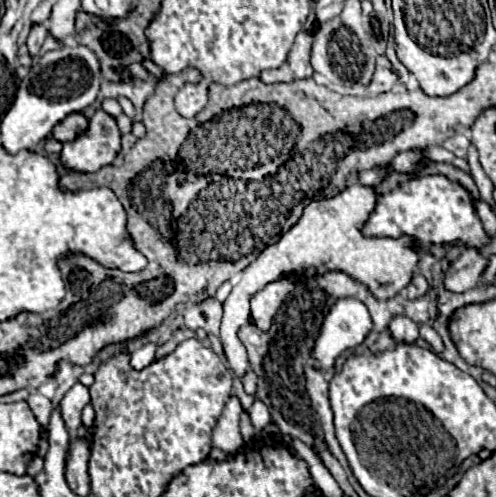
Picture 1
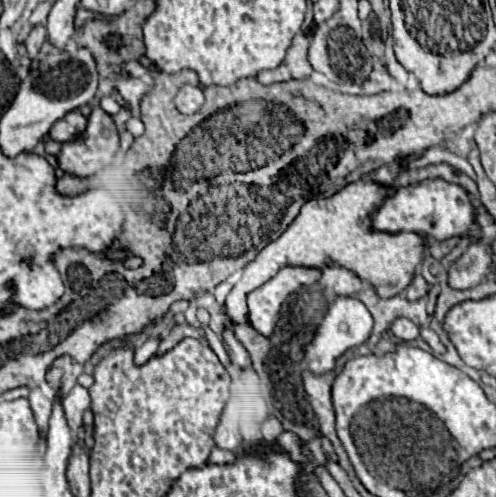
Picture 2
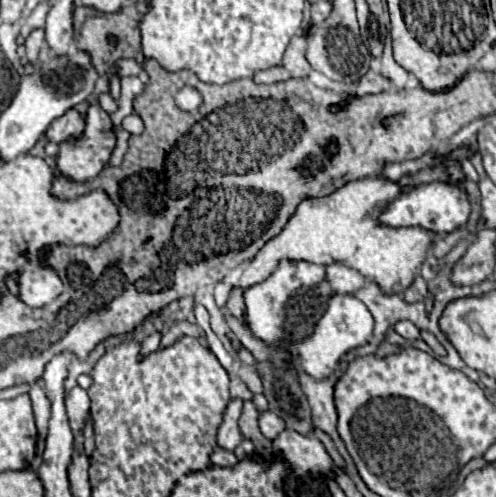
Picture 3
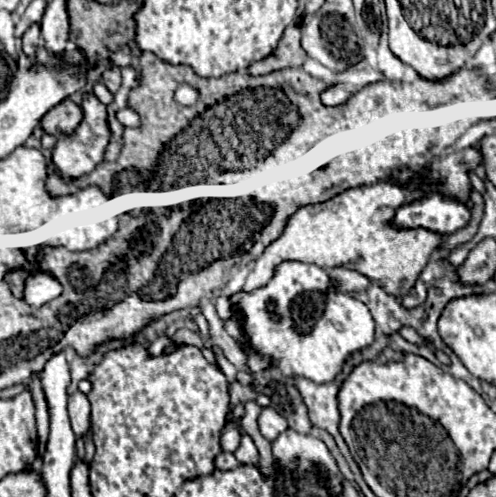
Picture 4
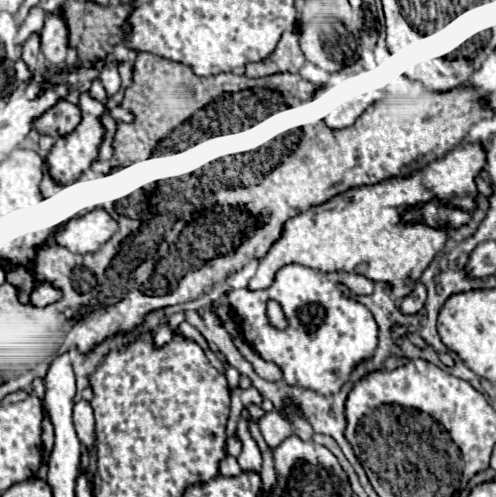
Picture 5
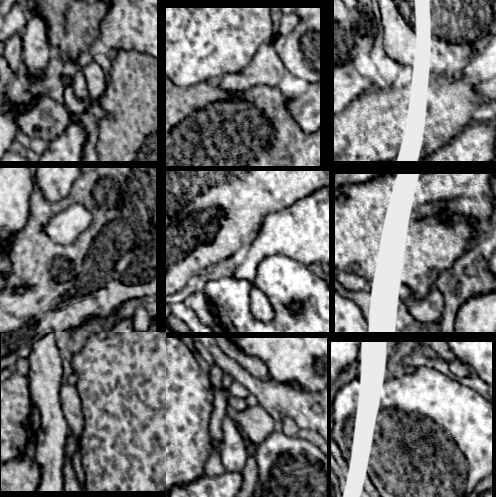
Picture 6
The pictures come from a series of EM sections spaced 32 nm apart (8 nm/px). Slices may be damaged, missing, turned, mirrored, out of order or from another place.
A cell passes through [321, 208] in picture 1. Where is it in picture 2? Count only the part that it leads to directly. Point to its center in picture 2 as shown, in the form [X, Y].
[329, 232]

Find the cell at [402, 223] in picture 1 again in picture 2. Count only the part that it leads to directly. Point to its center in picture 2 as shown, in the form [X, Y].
[437, 210]

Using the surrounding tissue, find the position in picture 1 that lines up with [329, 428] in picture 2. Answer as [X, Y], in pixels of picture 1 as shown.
[329, 428]

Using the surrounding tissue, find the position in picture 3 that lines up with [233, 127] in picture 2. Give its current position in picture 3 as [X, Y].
[233, 127]

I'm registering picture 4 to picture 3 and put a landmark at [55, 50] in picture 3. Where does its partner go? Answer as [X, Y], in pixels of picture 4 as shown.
[53, 42]

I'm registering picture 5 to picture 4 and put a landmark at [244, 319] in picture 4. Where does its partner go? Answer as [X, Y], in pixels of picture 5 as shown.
[247, 322]

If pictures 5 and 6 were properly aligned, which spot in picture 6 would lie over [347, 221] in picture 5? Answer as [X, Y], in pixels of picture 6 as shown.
[339, 219]

